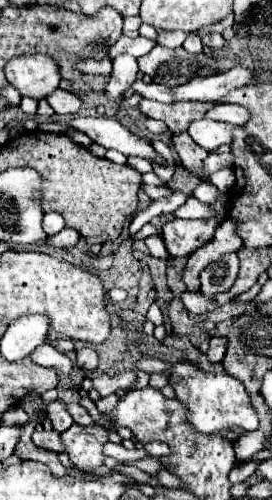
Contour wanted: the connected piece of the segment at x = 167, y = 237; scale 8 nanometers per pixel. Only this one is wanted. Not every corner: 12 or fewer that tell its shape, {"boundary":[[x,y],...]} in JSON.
{"boundary":[[227,196],[216,215],[172,219],[162,227],[170,257],[188,257],[213,238],[230,210]]}

